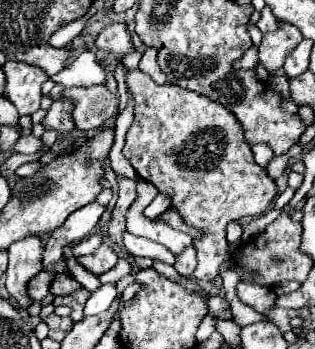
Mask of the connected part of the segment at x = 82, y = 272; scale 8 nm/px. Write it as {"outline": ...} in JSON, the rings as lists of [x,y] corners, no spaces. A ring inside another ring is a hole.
{"outline":[[[71,244],[65,246],[65,258],[67,258],[67,268],[69,268],[69,272],[73,272],[73,276],[79,280],[79,284],[83,284],[89,292],[93,292],[93,290],[101,284],[99,278],[97,278],[93,272],[85,270],[85,268],[75,260],[75,256],[73,256],[73,246],[71,246]]]}

